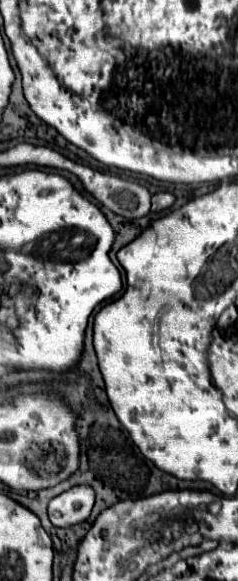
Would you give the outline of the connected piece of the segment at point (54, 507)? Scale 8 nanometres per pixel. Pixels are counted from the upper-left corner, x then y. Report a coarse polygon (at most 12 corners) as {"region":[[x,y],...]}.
{"region":[[74,485],[54,497],[48,517],[70,527],[90,517],[94,489]]}

